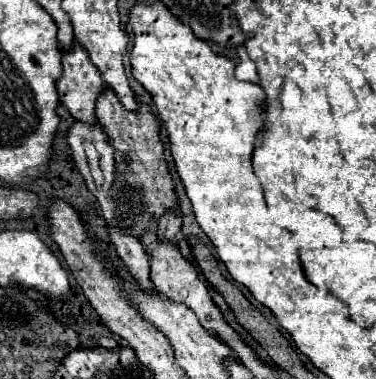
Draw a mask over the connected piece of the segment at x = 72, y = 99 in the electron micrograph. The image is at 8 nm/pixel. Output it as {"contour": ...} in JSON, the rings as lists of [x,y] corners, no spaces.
{"contour":[[[74,38],[70,50],[62,50],[62,78],[56,80],[56,90],[62,104],[76,120],[96,122],[94,104],[104,86],[100,72],[92,66],[88,52]]]}

